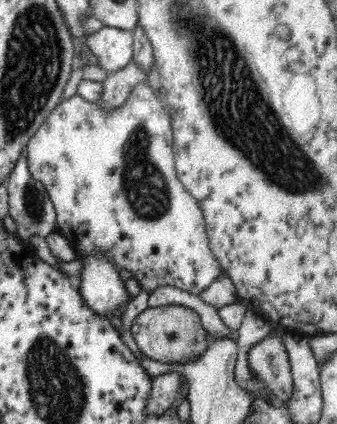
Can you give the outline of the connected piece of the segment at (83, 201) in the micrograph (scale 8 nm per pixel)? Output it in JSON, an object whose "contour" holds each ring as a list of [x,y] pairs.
{"contour":[[[141,80],[131,90],[131,94],[129,94],[127,100],[119,108],[115,108],[106,114],[100,110],[97,102],[85,100],[78,94],[63,98],[50,112],[47,120],[45,120],[40,128],[37,129],[37,132],[30,138],[25,150],[25,159],[27,159],[27,170],[31,173],[31,177],[35,181],[41,182],[41,185],[49,193],[50,200],[54,204],[57,230],[79,254],[82,256],[103,255],[106,260],[111,260],[115,266],[129,270],[132,273],[132,278],[141,285],[143,291],[149,294],[159,286],[169,285],[198,295],[205,288],[211,286],[224,272],[209,247],[205,220],[201,208],[177,176],[176,160],[172,144],[173,131],[166,103],[160,98],[159,92],[149,85],[149,81]]]}

